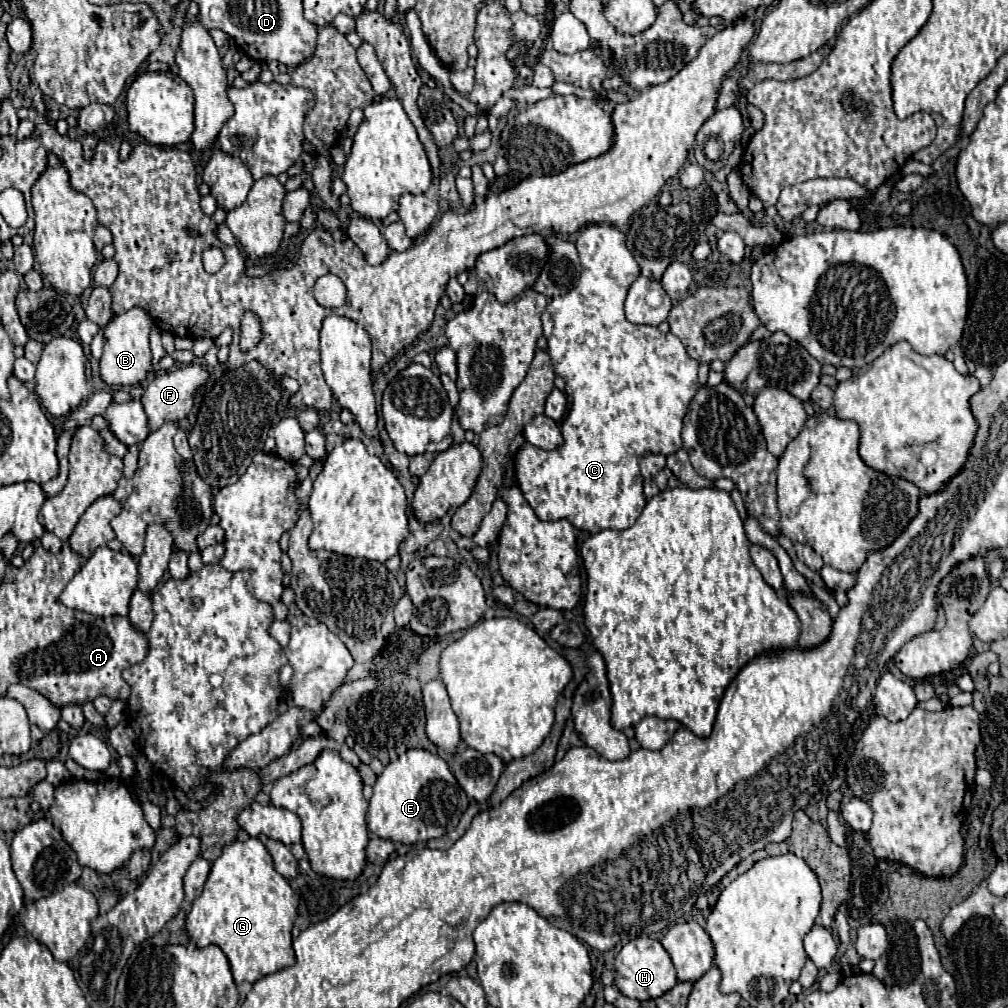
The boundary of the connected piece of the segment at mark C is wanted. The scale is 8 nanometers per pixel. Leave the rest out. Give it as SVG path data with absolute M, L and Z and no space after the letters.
M590 224L586 226L578 240L576 240L576 248L580 254L580 262L582 262L582 276L580 282L574 290L570 290L566 296L562 298L554 298L548 308L542 314L542 324L544 324L544 336L548 340L548 354L552 358L552 366L554 372L558 376L564 378L566 382L566 394L572 398L572 408L566 416L566 420L562 422L562 434L564 434L564 444L556 450L542 450L536 448L532 444L524 444L518 454L516 454L516 478L520 484L520 490L524 492L524 498L530 502L530 506L534 508L536 516L540 520L562 520L566 518L574 528L596 534L600 530L626 530L630 524L634 524L634 520L642 514L642 508L646 506L646 498L642 492L642 476L640 476L640 466L638 466L638 454L650 454L650 452L658 452L658 454L676 454L682 448L682 420L688 412L688 404L694 398L694 392L698 390L698 362L694 358L688 356L684 344L674 336L674 334L662 334L658 328L654 326L638 326L632 324L624 318L624 298L628 294L628 288L632 286L632 282L640 276L640 266L634 260L634 254L628 250L626 246L626 236L608 224Z

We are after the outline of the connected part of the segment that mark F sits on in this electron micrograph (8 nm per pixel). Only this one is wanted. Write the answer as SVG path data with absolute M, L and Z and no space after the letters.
M188 364L188 366L182 366L182 368L176 368L176 370L170 370L170 372L164 372L164 374L158 374L146 388L144 396L142 396L142 404L144 404L144 410L148 414L148 420L150 420L150 430L158 430L164 422L178 422L182 418L186 418L192 410L192 404L194 404L194 396L198 392L198 388L202 384L206 384L210 378L208 370L202 366L202 364Z

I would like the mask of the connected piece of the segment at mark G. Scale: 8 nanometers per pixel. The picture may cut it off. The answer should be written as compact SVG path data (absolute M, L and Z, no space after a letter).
M250 838L246 842L236 840L224 848L218 860L212 862L212 870L204 884L204 890L192 902L192 920L190 914L186 916L186 932L198 948L206 948L210 944L222 948L222 952L230 960L236 984L240 982L254 984L256 980L294 964L292 924L298 916L297 908L298 896L290 888L288 880L276 872L272 856L268 854L266 846L258 838Z

